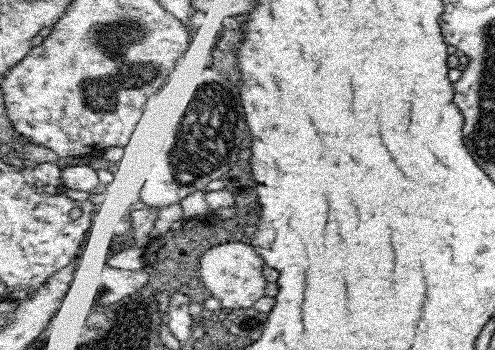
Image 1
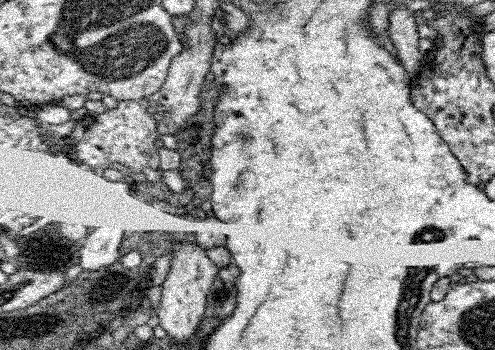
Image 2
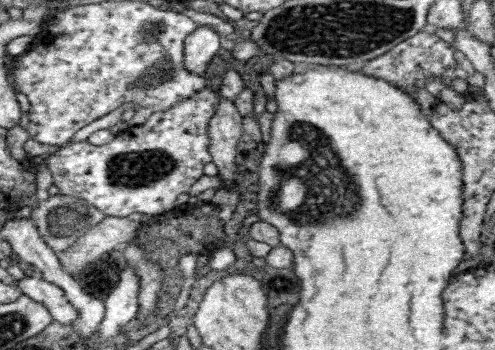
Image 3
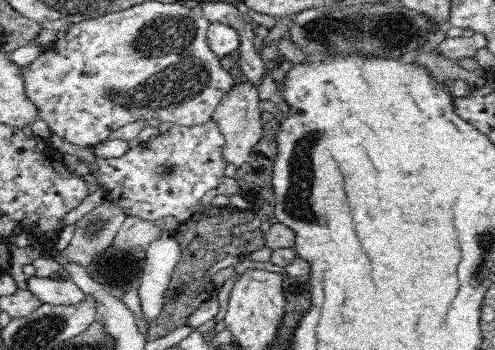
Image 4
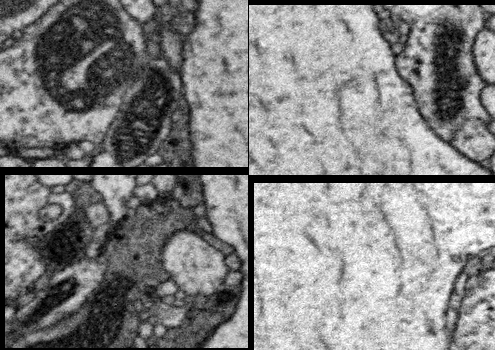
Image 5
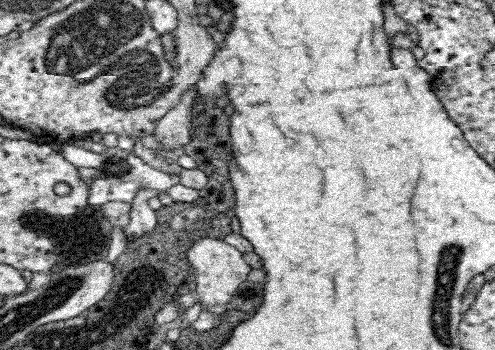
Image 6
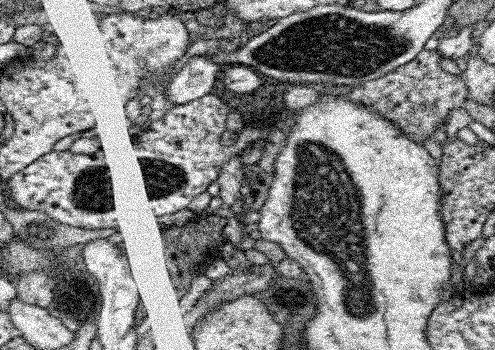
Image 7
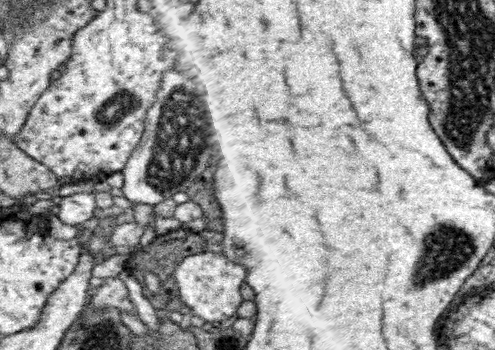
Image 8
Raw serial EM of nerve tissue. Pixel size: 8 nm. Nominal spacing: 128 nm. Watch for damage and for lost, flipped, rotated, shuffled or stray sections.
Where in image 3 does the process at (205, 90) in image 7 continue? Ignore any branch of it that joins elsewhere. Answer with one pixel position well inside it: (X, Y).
(200, 48)

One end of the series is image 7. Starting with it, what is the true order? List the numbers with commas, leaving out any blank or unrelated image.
7, 3, 4, 2, 6, 5, 1, 8

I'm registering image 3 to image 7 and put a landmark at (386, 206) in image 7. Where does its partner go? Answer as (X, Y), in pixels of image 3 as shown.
(393, 187)

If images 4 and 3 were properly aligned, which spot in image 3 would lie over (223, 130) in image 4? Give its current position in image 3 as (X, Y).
(194, 126)

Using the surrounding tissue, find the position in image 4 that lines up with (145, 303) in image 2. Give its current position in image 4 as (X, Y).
(210, 304)

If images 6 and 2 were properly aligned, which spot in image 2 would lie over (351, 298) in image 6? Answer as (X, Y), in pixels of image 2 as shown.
(314, 299)

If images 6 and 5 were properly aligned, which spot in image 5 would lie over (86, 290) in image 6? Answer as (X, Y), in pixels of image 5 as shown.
(72, 302)

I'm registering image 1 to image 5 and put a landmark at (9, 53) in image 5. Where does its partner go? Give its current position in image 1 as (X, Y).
(36, 49)

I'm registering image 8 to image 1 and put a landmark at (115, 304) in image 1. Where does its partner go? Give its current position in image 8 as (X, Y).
(96, 322)

